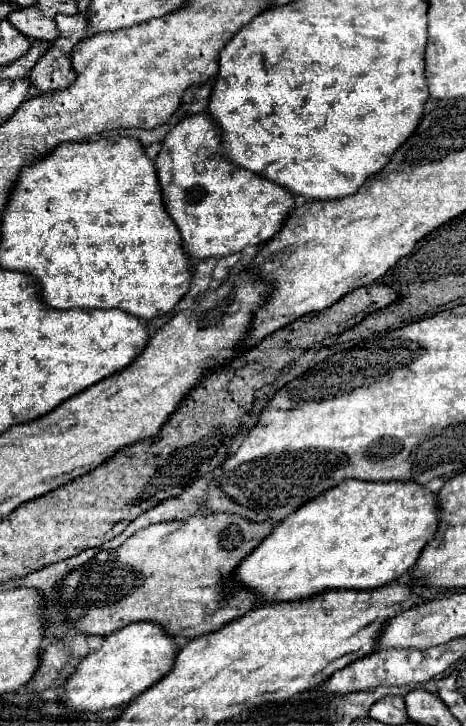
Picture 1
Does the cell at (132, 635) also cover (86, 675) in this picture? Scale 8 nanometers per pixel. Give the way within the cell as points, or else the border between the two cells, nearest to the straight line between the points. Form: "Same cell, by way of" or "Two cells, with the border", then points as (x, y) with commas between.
Same cell, by way of (131, 642), (102, 675)

